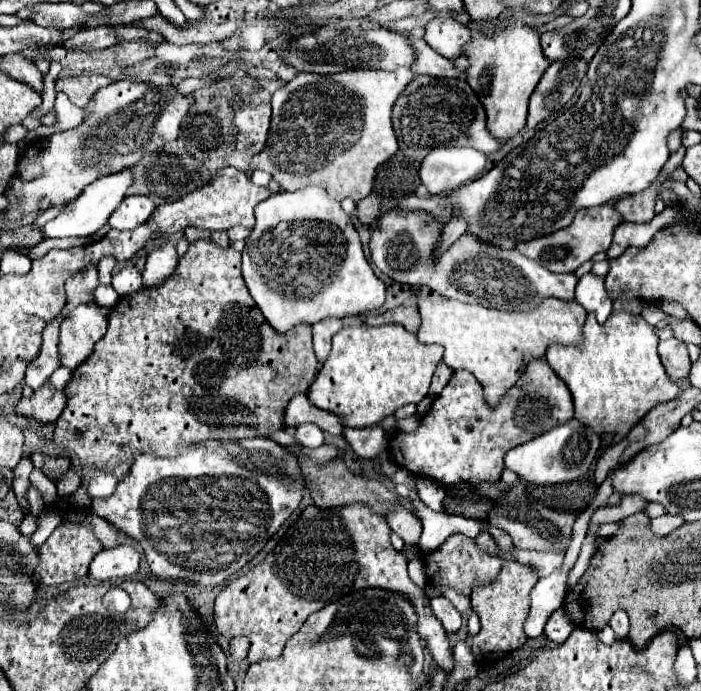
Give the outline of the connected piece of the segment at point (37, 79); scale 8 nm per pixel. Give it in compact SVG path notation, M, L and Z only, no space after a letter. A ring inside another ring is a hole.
M9 54L9 56L1 58L1 70L5 74L9 74L11 78L31 86L35 92L43 94L43 74L39 72L39 68L33 62L23 60L17 54Z

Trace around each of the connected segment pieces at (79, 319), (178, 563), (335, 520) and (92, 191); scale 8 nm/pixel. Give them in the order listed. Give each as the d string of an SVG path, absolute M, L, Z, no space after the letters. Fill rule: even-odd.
M83 304L73 310L69 318L61 324L61 338L59 338L59 356L61 366L77 368L83 364L95 344L105 336L107 320L95 304Z
M245 438L245 440L225 440L225 442L203 442L201 446L191 446L189 450L185 450L181 456L177 458L157 458L157 456L149 456L149 454L137 454L129 474L125 476L125 480L121 480L115 488L115 492L109 498L97 498L95 504L91 504L91 512L105 518L109 524L113 524L117 530L125 532L129 538L137 540L147 562L149 562L149 570L159 576L159 578L171 578L171 580L187 580L191 584L195 584L195 588L201 590L213 590L215 586L221 586L223 582L227 582L231 576L235 576L237 572L243 570L243 566L247 562L251 562L255 558L255 554L259 554L263 550L263 546L267 544L267 540L283 526L283 522L297 510L297 506L303 500L307 486L305 486L305 478L301 472L301 466L297 462L297 458L293 454L289 454L281 444L273 442L271 438Z
M363 504L331 510L317 506L305 508L291 524L285 538L261 564L237 576L219 592L213 614L217 632L227 642L235 636L249 638L251 646L247 660L251 664L263 658L279 658L285 642L301 630L309 614L337 602L349 592L361 588L383 588L403 594L413 604L419 618L419 636L427 642L437 666L451 672L455 668L455 658L449 648L447 632L429 608L427 592L409 578L407 558L393 550L389 534L391 528L385 518Z
M125 168L119 174L109 174L105 178L99 178L97 182L89 184L77 198L73 198L65 206L65 210L55 220L45 224L45 228L41 230L43 236L45 238L67 238L67 236L83 236L83 238L87 238L87 236L93 236L101 226L107 224L109 216L123 202L131 182L133 182L133 172L131 172L131 168Z

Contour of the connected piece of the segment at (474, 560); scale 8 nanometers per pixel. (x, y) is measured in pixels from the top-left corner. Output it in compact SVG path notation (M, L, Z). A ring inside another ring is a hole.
M453 534L449 536L439 548L435 548L433 552L423 552L421 554L421 562L425 566L425 576L427 576L427 584L431 586L447 586L459 594L469 596L473 586L479 584L489 584L497 578L497 574L501 572L505 560L489 550L483 550L475 544L473 538L467 538L463 534Z

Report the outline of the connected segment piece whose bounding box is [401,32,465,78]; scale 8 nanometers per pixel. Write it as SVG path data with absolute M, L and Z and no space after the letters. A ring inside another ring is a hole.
M401 32L401 34L405 34L413 42L413 48L417 50L417 62L411 68L415 74L429 74L429 76L439 76L439 78L463 78L465 76L465 72L457 70L449 58L437 54L425 40L413 38L407 32Z

